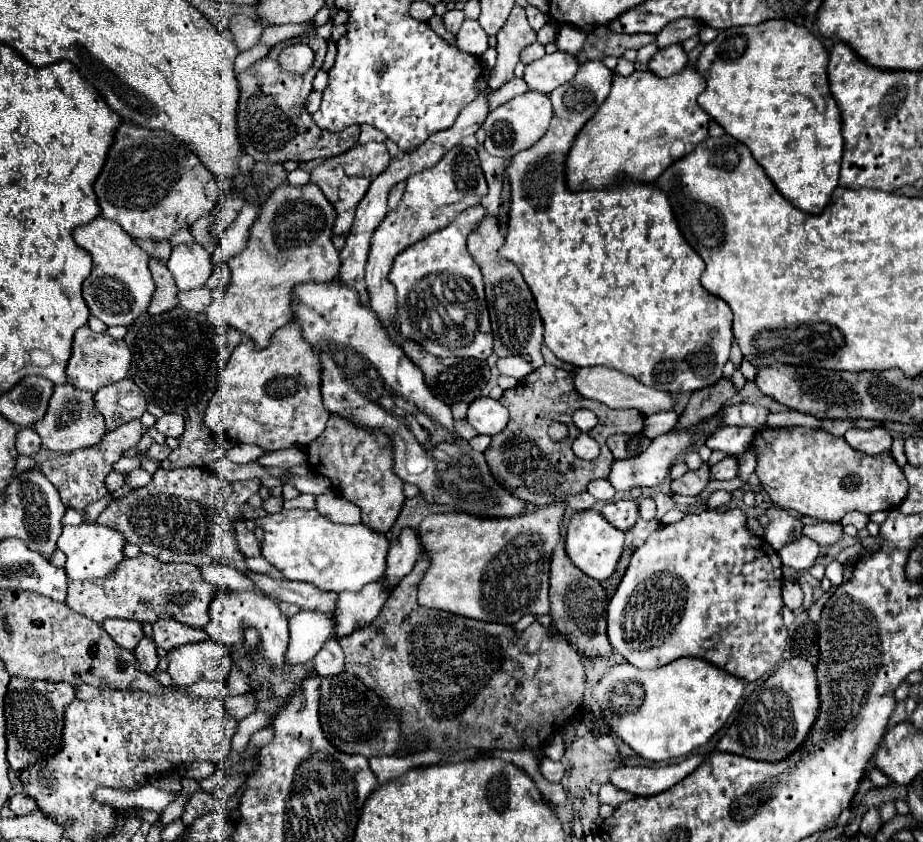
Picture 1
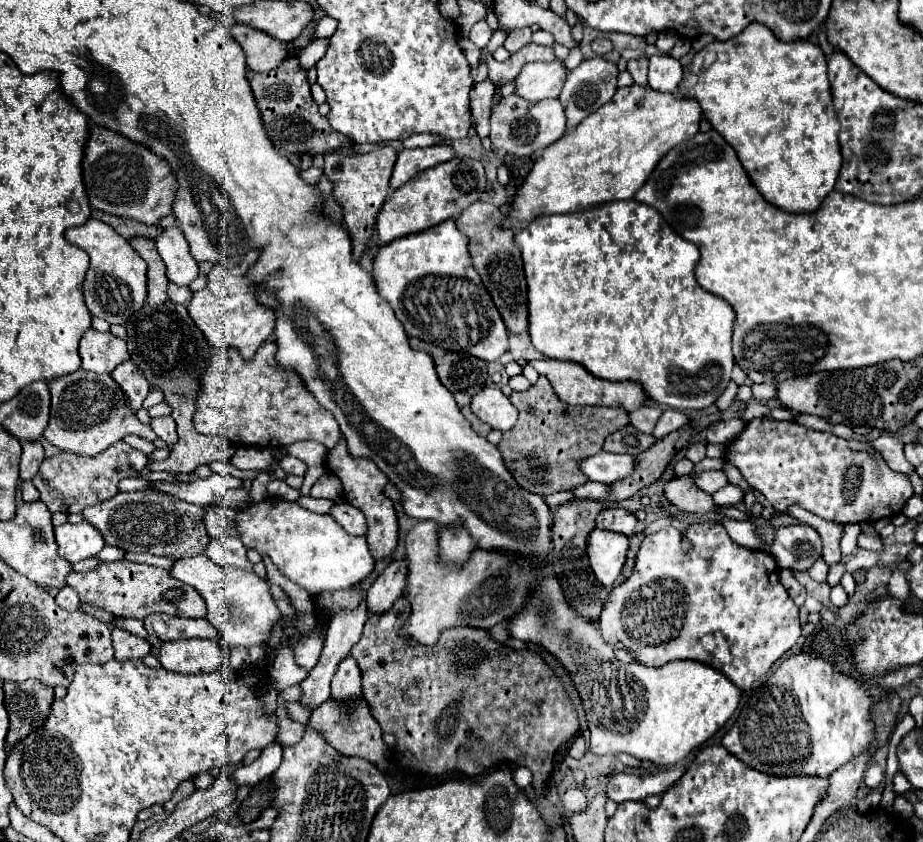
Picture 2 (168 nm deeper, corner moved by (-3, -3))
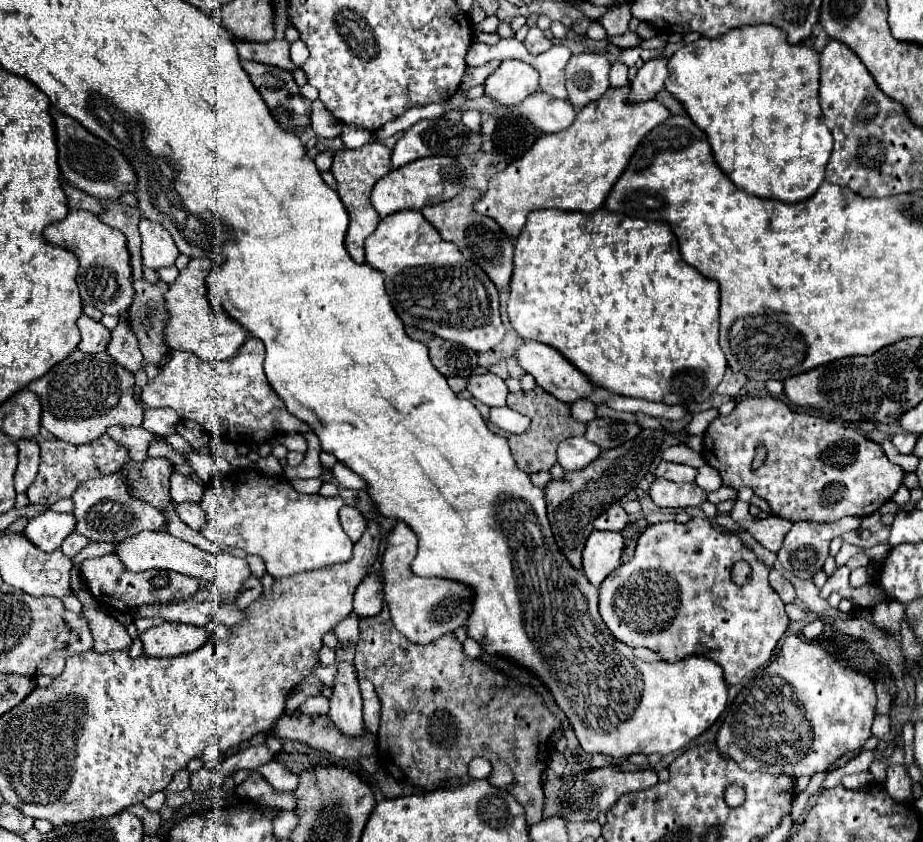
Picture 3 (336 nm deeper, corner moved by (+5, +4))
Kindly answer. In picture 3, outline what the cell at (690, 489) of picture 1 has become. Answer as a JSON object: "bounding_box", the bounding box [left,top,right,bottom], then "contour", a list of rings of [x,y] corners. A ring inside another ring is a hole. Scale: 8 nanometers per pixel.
{"bounding_box":[650,479,707,507],"contour":[[[656,479],[650,487],[650,497],[658,507],[696,507],[707,500],[704,489],[696,483],[672,483],[664,479]]]}

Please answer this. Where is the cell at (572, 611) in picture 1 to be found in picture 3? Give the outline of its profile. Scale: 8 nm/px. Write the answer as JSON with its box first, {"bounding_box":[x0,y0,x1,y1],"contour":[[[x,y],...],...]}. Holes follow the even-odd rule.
{"bounding_box":[544,429,664,571],"contour":[[[642,429],[642,433],[636,439],[616,449],[602,451],[602,455],[586,469],[566,473],[564,481],[550,481],[548,487],[544,489],[546,505],[548,505],[548,521],[550,521],[556,545],[574,569],[578,571],[582,569],[582,549],[588,535],[594,531],[592,521],[600,513],[604,513],[612,503],[618,503],[626,491],[634,489],[642,481],[642,477],[650,469],[652,459],[656,457],[654,453],[660,451],[662,437],[664,437],[662,431]]]}

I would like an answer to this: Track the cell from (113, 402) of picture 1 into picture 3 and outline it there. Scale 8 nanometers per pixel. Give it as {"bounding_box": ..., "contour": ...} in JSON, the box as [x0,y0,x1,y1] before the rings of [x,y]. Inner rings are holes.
{"bounding_box":[106,317,142,375],"contour":[[[124,317],[120,319],[118,327],[112,331],[112,341],[108,343],[106,351],[118,365],[128,369],[132,375],[136,375],[142,369],[142,353],[138,349],[138,339],[128,329]]]}

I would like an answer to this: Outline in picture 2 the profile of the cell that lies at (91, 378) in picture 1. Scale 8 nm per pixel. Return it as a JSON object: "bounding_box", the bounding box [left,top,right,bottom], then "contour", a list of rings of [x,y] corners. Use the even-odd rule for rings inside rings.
{"bounding_box":[80,328,130,372],"contour":[[[88,328],[80,340],[80,358],[84,370],[112,372],[116,364],[122,364],[130,356],[126,350],[126,340],[114,336],[112,332],[102,334],[94,328]]]}

